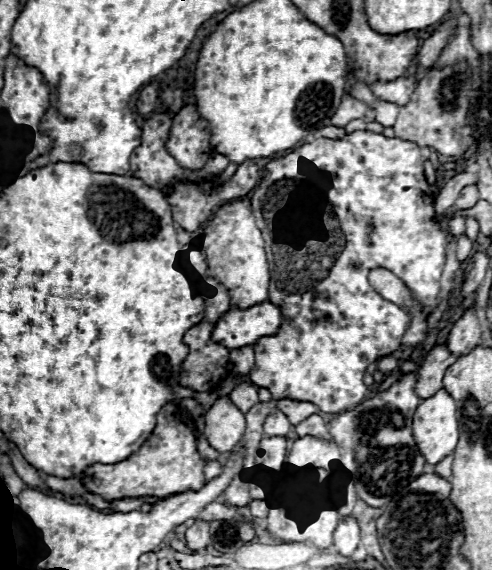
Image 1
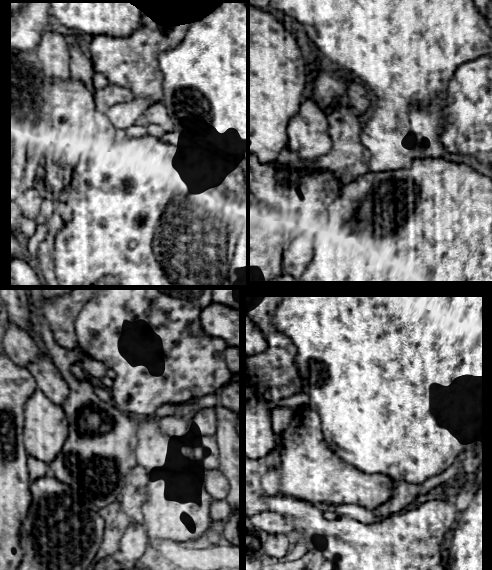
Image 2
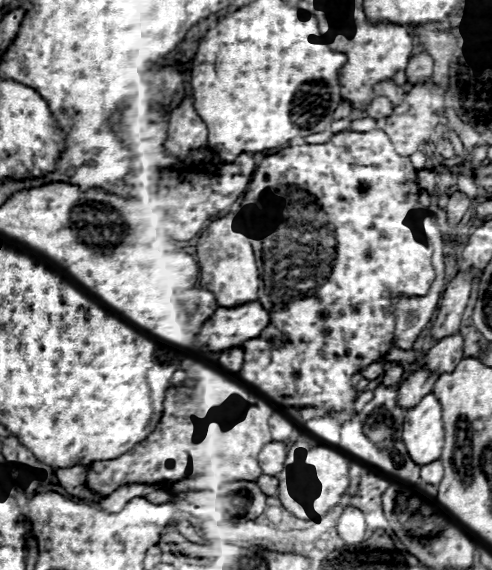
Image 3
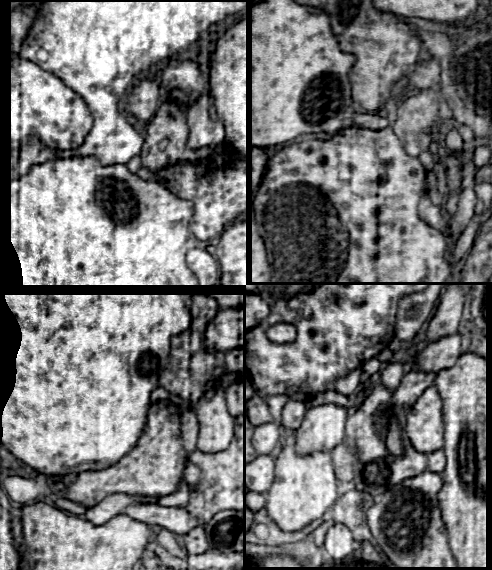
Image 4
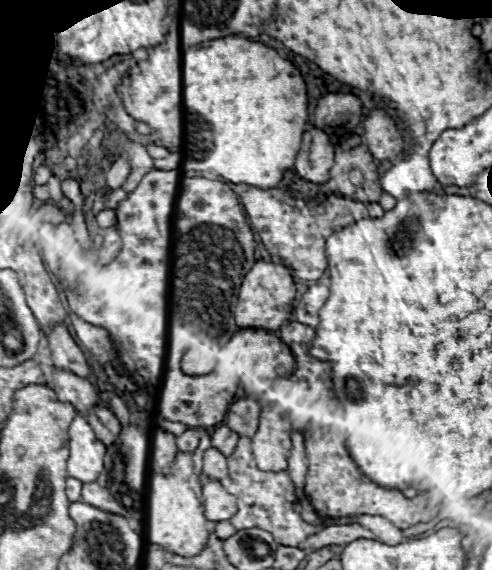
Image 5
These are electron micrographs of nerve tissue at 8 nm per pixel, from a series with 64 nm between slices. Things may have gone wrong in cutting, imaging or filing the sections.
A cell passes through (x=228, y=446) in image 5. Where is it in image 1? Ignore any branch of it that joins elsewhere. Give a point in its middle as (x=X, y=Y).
(x=277, y=425)

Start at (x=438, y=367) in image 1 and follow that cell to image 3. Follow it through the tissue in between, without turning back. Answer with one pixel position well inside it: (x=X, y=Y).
(x=417, y=386)

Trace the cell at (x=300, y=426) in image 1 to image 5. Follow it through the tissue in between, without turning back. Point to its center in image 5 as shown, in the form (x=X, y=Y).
(x=185, y=443)

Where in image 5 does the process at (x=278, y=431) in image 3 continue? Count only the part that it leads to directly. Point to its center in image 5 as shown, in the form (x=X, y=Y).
(x=215, y=466)

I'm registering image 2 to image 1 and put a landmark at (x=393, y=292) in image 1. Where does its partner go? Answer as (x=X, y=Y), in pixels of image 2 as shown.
(x=85, y=295)

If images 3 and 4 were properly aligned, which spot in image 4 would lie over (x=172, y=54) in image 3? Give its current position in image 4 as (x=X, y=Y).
(x=190, y=55)

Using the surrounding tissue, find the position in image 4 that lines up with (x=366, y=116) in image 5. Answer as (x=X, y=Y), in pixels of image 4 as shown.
(x=155, y=79)

